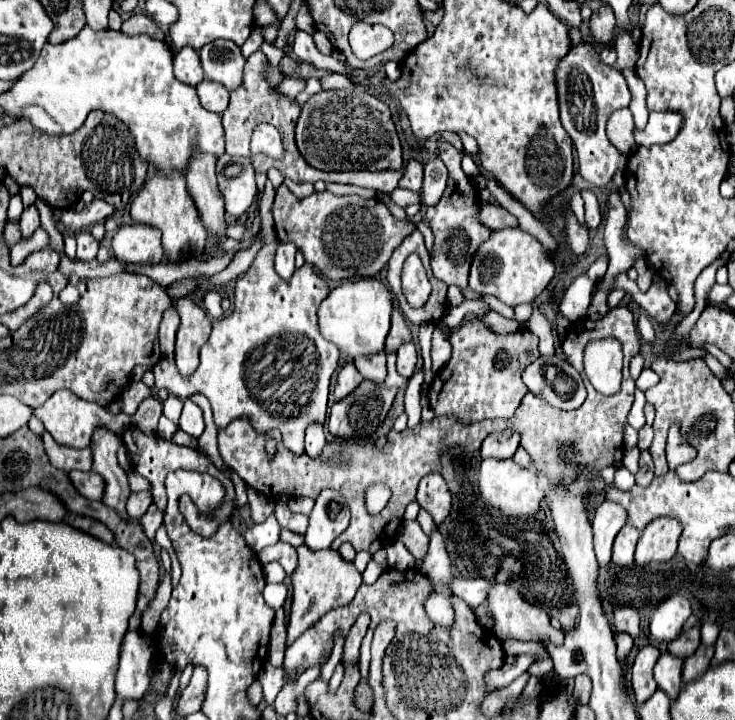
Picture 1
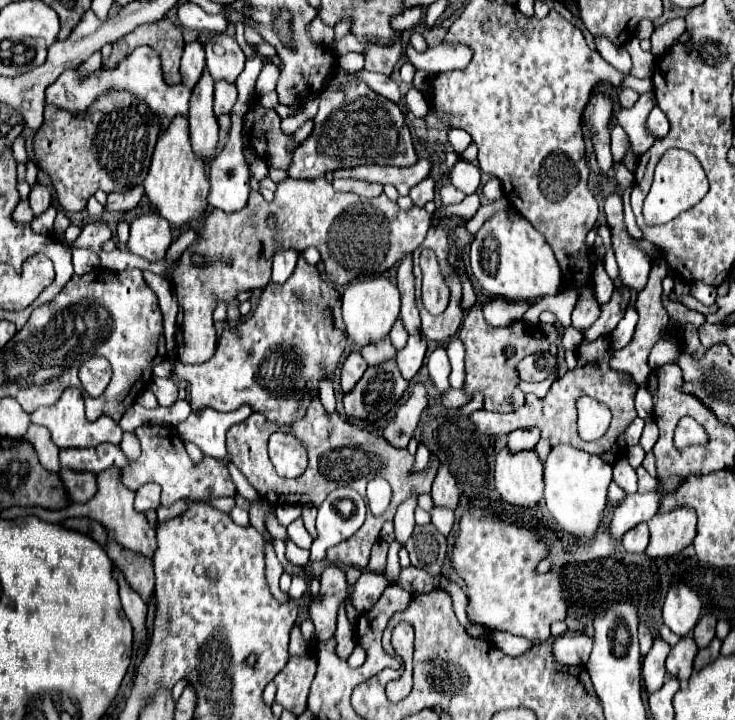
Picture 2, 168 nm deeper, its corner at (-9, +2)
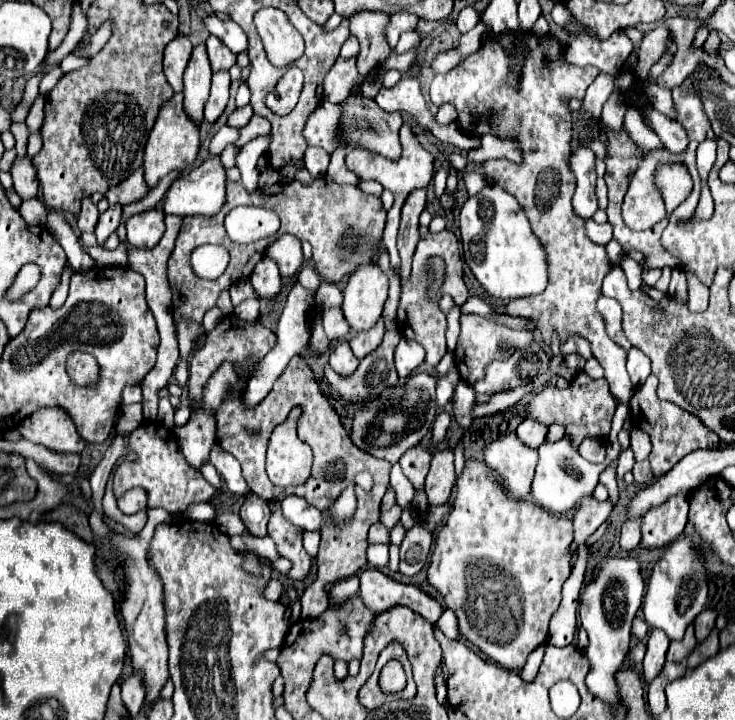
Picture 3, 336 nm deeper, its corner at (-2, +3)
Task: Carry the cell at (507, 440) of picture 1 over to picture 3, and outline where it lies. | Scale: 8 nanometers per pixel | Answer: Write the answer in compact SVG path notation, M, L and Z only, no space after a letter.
M526 418L526 420L518 426L516 434L518 434L518 438L520 438L526 446L530 446L530 448L538 448L538 446L546 440L548 426L536 422L534 418Z

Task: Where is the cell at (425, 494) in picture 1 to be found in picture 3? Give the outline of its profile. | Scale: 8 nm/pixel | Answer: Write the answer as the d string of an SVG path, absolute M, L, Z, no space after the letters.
M442 450L436 452L430 464L430 472L426 476L426 494L430 506L442 506L450 500L452 486L456 482L454 472L454 452Z

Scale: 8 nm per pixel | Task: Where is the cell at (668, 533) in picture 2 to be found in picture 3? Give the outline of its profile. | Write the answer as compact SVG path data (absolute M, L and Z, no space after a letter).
M672 496L666 504L650 508L642 516L642 548L662 548L674 542L686 526L688 496Z

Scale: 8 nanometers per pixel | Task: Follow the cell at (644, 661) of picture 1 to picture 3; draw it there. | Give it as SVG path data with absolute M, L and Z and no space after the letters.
M652 630L650 632L648 642L646 642L646 656L644 656L644 662L642 662L642 674L644 674L644 680L648 684L662 670L668 646L670 646L670 640L662 630Z

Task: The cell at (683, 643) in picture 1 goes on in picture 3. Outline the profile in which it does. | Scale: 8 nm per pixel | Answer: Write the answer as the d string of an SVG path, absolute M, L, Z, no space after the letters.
M704 610L698 614L698 618L694 620L694 628L696 628L696 638L698 642L704 642L706 636L712 632L716 622L716 612L714 610Z

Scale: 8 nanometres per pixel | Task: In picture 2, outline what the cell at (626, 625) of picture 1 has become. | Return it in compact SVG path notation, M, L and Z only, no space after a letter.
M639 625L639 643L641 643L641 655L647 655L653 645L653 635L645 625Z

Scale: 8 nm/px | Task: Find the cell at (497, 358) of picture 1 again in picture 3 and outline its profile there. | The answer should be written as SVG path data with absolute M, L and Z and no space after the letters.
M462 316L460 324L462 324L462 330L460 330L460 336L458 336L458 346L456 346L456 352L454 352L454 360L456 360L456 368L462 376L462 380L468 382L468 384L474 384L478 378L482 378L484 368L490 362L508 360L516 350L520 350L520 348L524 348L532 342L530 332L518 332L518 330L512 330L512 328L506 328L492 318Z

